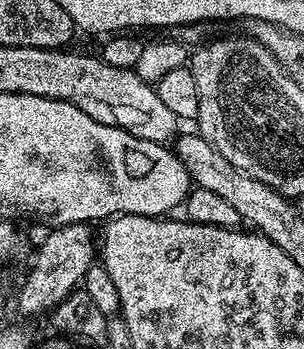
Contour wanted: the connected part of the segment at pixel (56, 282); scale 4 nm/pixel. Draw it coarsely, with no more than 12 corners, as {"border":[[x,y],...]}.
{"border":[[87,224],[53,228],[16,305],[47,314],[83,282],[98,245]]}

